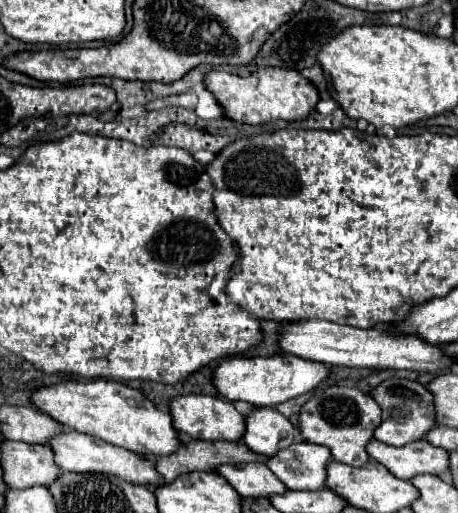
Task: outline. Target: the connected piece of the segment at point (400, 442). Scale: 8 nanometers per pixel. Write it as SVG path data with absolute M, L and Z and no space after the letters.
M391 377L381 381L375 389L369 393L377 405L381 407L381 425L375 427L373 437L385 445L393 447L403 447L411 441L423 439L425 433L435 425L435 407L433 407L433 395L417 381L401 379L401 377Z

